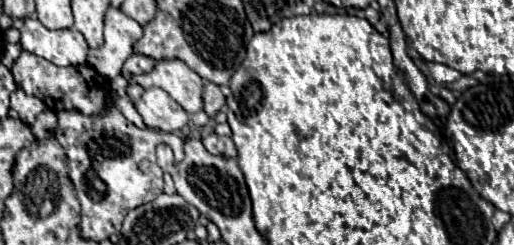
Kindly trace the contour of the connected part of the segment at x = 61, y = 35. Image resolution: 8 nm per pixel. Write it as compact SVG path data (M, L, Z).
M27 17L19 25L21 45L25 51L35 53L53 65L81 65L87 61L89 45L85 37L75 29L51 31L39 23L35 17Z

